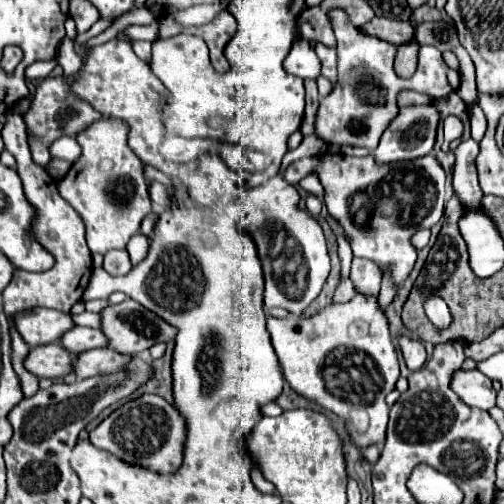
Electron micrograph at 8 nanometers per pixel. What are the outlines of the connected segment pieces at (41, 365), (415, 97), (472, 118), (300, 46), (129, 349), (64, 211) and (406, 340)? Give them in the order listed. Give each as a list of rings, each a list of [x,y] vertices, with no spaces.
[[[59,343],[39,345],[31,349],[29,357],[25,359],[25,367],[37,377],[59,379],[59,377],[65,377],[67,373],[73,373],[75,357],[77,355],[73,355],[71,351],[65,351]]]
[[[402,91],[397,96],[397,103],[399,107],[406,107],[411,105],[425,105],[432,102],[432,99],[415,91]]]
[[[478,105],[470,110],[469,121],[471,127],[471,137],[475,141],[480,142],[486,132],[487,121],[482,109]]]
[[[307,39],[293,43],[291,53],[285,59],[285,69],[301,79],[317,79],[317,75],[321,75],[321,61]]]
[[[125,299],[119,305],[109,305],[107,309],[103,309],[101,317],[103,317],[101,329],[109,337],[109,347],[113,347],[123,355],[137,355],[153,347],[155,343],[169,343],[177,335],[177,329],[173,325],[165,323],[161,317],[157,317],[153,311],[145,309],[143,305],[135,303],[133,299]]]
[[[16,106],[12,107],[5,117],[7,117],[7,123],[1,133],[5,141],[5,149],[17,159],[17,173],[21,177],[25,197],[29,199],[29,203],[33,203],[37,211],[37,221],[33,225],[35,237],[55,257],[55,265],[47,273],[15,271],[11,283],[3,291],[3,309],[7,315],[15,315],[15,313],[29,311],[35,307],[47,307],[47,309],[69,313],[73,303],[81,299],[87,287],[87,281],[91,277],[91,269],[93,269],[91,253],[85,243],[85,227],[77,211],[69,207],[69,203],[59,195],[57,183],[53,181],[53,177],[43,167],[33,163],[27,135],[25,135],[25,121],[17,113]]]
[[[400,336],[398,338],[398,344],[403,349],[405,363],[411,371],[416,371],[425,364],[427,353],[421,341],[414,341],[409,337]]]

